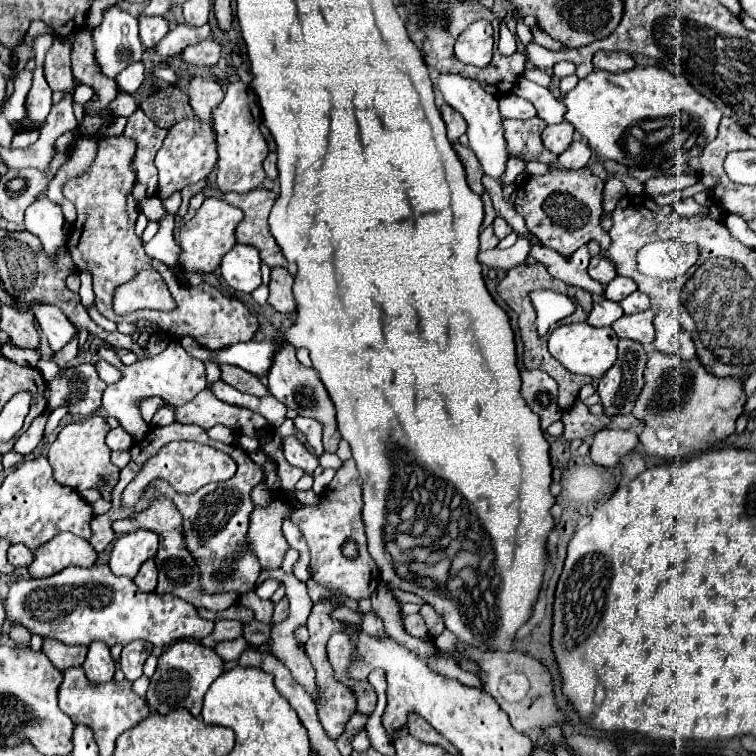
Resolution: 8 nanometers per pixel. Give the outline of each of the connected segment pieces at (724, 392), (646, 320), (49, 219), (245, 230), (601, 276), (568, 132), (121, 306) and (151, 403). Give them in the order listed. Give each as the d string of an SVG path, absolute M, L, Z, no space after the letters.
M649 350L645 386L633 412L633 416L645 424L643 434L639 436L643 452L663 460L691 458L735 432L735 420L743 414L745 402L743 378L711 376L699 358L679 360L679 356Z
M653 310L637 312L637 314L631 314L631 316L621 316L613 324L613 330L617 332L619 338L635 340L635 342L643 344L645 350L649 350L653 346L653 340L655 340L653 318L655 318L655 312Z
M47 196L31 204L25 212L25 230L39 236L45 252L53 258L55 258L55 252L61 246L65 246L65 238L55 238L55 234L61 234L63 224L65 224L65 218L59 204L51 202Z
M255 188L245 194L237 194L237 192L223 194L223 200L229 200L233 206L241 208L245 214L243 220L239 222L239 226L235 228L237 242L255 246L261 254L261 260L267 262L271 268L285 266L287 270L293 270L291 264L285 260L281 248L277 246L275 238L271 236L269 224L267 224L267 216L269 216L269 210L271 210L275 198L277 198L277 194L273 190L265 190L265 188Z
M593 256L589 262L589 276L605 286L605 284L609 284L611 278L617 276L617 272L615 272L615 266L607 258L603 260L601 256Z
M569 122L565 124L557 124L557 126L547 126L541 134L543 144L549 152L553 154L561 154L567 150L567 146L573 142L573 126Z
M141 270L135 278L115 288L113 292L113 310L115 314L131 314L141 308L153 310L173 310L175 302L155 270Z
M159 398L141 400L141 402L139 402L139 410L141 410L143 420L145 420L145 422L151 422L153 416L155 416L155 412L157 412L161 406L165 406L165 404L167 404L167 402L165 402L165 400L159 400Z

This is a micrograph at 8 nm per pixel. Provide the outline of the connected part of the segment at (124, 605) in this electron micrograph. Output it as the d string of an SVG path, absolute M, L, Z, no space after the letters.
M95 564L91 568L69 566L43 580L39 578L17 580L9 588L5 612L7 612L7 624L25 626L31 634L37 634L41 638L53 638L63 644L83 644L83 646L95 640L103 640L109 646L117 642L129 644L133 640L147 640L153 646L169 646L181 638L201 640L213 632L213 622L199 618L197 610L185 600L179 600L177 596L171 596L171 594L141 592L131 578L115 576L109 564Z

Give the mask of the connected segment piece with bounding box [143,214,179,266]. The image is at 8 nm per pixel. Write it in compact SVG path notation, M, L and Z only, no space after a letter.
M165 214L159 222L159 232L151 238L151 241L143 243L144 250L148 256L155 260L161 260L167 266L177 266L177 254L179 246L173 240L173 214Z

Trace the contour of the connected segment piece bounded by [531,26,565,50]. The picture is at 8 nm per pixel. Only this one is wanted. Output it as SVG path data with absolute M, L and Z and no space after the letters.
M533 26L533 28L531 28L531 34L533 34L533 42L537 42L539 46L543 46L543 48L547 48L547 50L563 50L563 48L565 48L563 44L553 42L539 26Z

